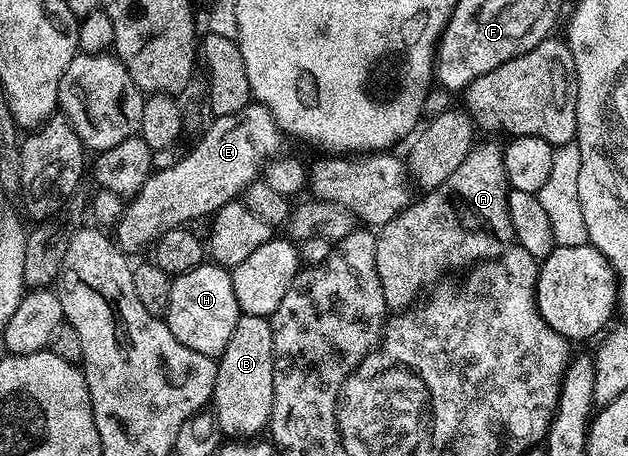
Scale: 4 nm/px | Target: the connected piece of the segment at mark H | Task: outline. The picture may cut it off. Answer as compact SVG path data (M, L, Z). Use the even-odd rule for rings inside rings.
M204 261L196 269L172 278L172 293L168 293L165 321L172 337L180 341L180 345L188 345L188 349L196 349L196 353L204 353L217 360L224 353L228 341L232 337L232 329L236 329L236 321L240 314L233 292L233 277L227 268L213 261Z

